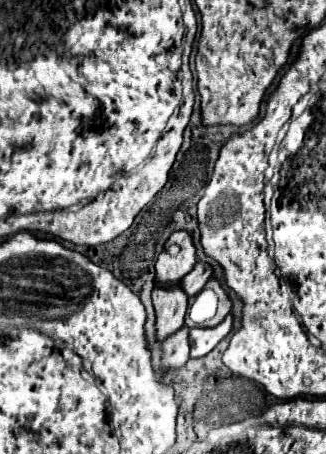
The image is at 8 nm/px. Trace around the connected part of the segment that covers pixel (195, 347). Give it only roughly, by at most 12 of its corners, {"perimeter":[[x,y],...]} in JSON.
{"perimeter":[[229,315],[217,327],[189,329],[191,359],[205,357],[231,331]]}

